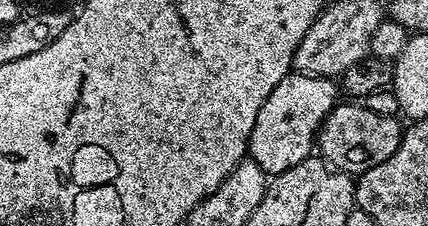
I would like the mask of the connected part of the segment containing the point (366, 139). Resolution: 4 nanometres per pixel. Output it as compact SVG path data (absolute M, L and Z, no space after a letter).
M341 101L321 122L316 146L319 148L320 158L330 167L356 177L367 169L380 165L382 161L387 161L387 157L391 157L391 153L399 149L402 134L403 123L397 115L371 113L371 109L360 102Z

